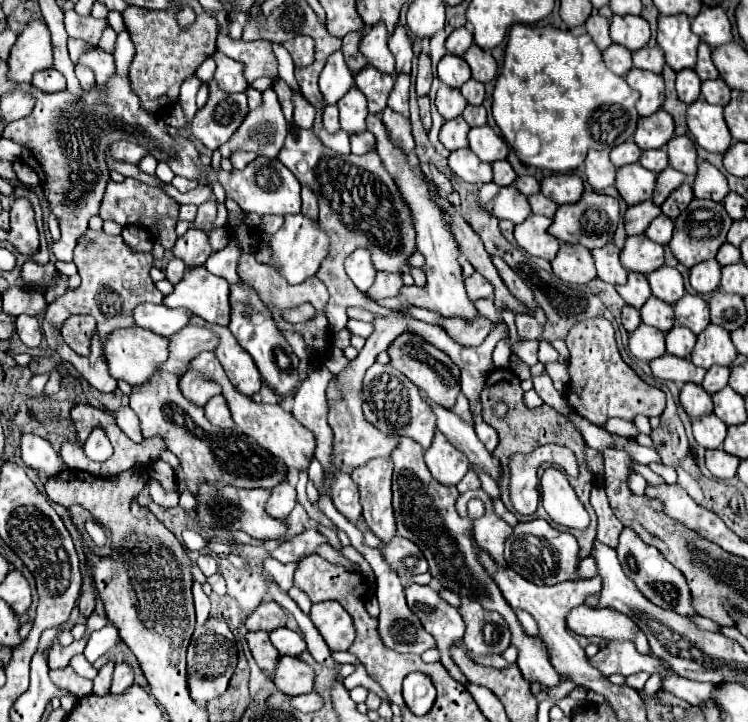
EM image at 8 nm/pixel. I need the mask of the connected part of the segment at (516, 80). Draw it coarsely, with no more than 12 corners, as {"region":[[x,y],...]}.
{"region":[[512,25],[492,117],[522,163],[632,139],[588,33]]}

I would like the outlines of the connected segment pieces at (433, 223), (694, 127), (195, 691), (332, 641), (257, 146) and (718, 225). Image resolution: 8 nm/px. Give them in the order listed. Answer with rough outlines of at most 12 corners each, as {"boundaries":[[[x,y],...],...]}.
{"boundaries":[[[368,115],[376,151],[408,203],[426,287],[400,297],[442,317],[478,319],[458,247],[424,175]],[[700,97],[688,105],[694,141],[724,153],[732,145],[720,105]],[[210,617],[188,645],[188,687],[204,705],[238,663],[226,621]],[[320,601],[310,619],[330,651],[348,651],[354,625],[336,601]],[[274,89],[218,151],[278,157],[288,135]],[[692,199],[674,221],[672,255],[694,267],[716,257],[732,219]]]}

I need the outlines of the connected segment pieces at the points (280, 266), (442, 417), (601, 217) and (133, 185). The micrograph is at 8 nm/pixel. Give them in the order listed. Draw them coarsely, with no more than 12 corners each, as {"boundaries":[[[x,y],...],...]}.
{"boundaries":[[[304,215],[262,233],[278,275],[290,285],[314,277],[328,237]],[[426,399],[436,429],[470,463],[500,477],[500,463],[478,441],[474,427]],[[584,191],[558,207],[558,241],[604,247],[618,225],[614,197]],[[126,177],[108,183],[100,217],[144,225],[172,249],[178,203]]]}

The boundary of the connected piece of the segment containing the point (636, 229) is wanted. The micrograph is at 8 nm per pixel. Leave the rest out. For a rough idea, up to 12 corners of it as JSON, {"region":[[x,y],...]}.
{"region":[[652,201],[628,207],[626,235],[640,235],[662,213]]}

